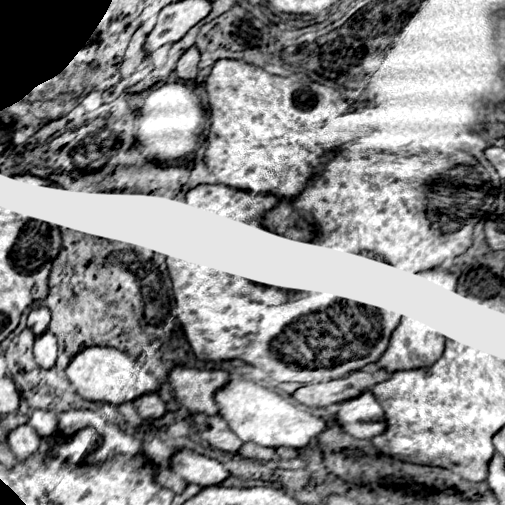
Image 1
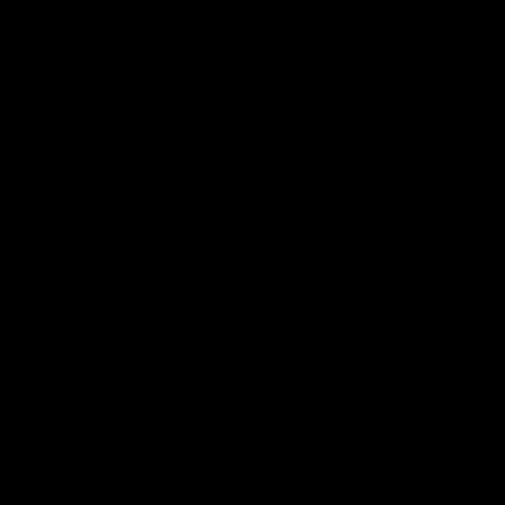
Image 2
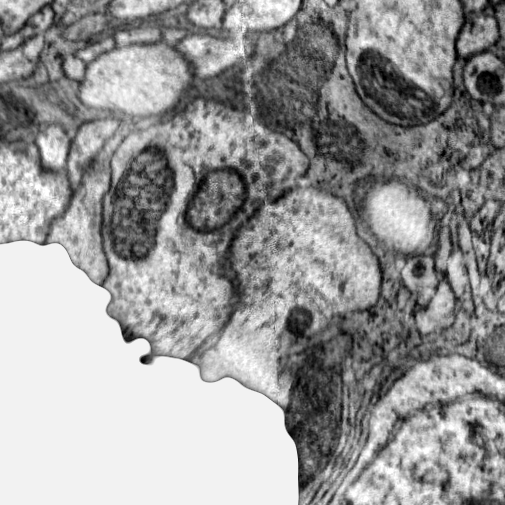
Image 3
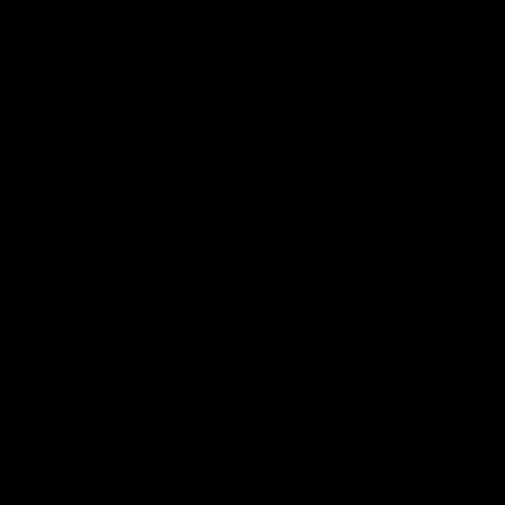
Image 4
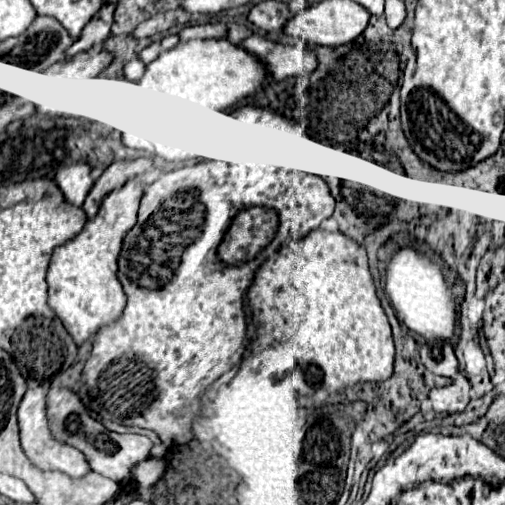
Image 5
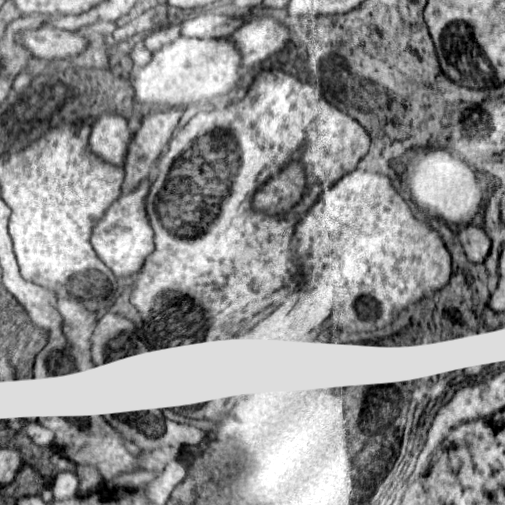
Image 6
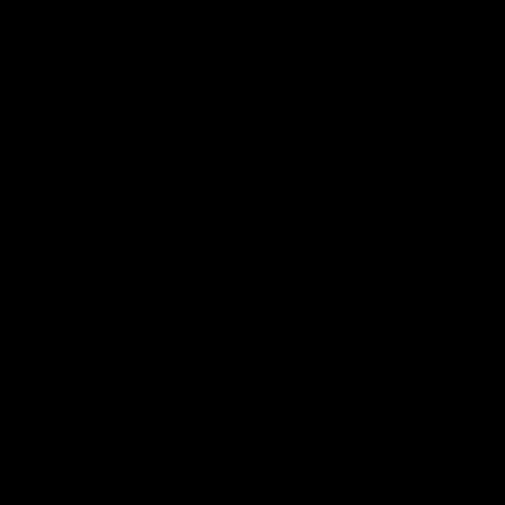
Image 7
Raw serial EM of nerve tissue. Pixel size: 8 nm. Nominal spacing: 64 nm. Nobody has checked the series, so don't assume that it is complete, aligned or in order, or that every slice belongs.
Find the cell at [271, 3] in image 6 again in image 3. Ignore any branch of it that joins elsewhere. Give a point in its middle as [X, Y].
[208, 12]

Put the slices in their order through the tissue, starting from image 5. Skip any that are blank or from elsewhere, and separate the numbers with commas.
5, 3, 6, 1

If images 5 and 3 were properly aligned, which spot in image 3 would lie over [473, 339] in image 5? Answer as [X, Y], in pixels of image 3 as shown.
[455, 251]

